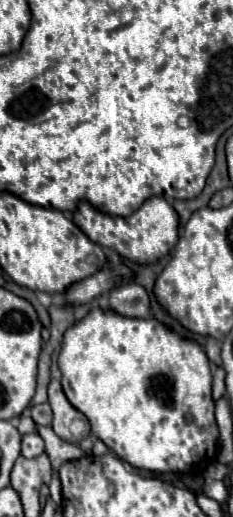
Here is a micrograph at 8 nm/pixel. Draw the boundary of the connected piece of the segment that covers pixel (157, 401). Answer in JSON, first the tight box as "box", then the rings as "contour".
{"box":[59,307,217,473],"contour":[[[95,307],[89,315],[85,315],[81,321],[77,321],[63,339],[63,349],[59,353],[59,369],[61,369],[61,385],[63,391],[69,399],[69,403],[81,411],[89,425],[91,425],[91,435],[99,437],[119,459],[127,461],[129,465],[137,467],[137,469],[151,469],[153,473],[185,473],[191,471],[193,467],[199,465],[209,465],[215,459],[215,449],[217,449],[217,425],[215,425],[215,415],[213,415],[213,399],[211,399],[211,373],[209,373],[209,361],[205,351],[187,339],[181,339],[179,335],[171,333],[169,329],[165,329],[161,323],[153,321],[153,319],[127,319],[121,317],[113,311]]]}

